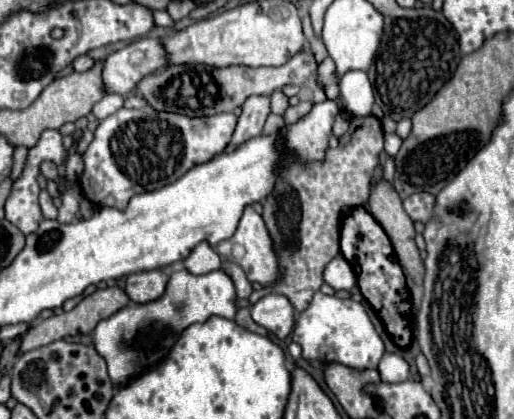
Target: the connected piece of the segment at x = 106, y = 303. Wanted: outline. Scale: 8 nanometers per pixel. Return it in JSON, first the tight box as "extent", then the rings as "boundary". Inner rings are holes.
{"extent":[21,286,131,352],"boundary":[[[107,286],[103,290],[95,290],[93,294],[85,296],[73,310],[69,312],[61,312],[61,314],[55,314],[43,322],[39,322],[37,326],[33,326],[21,340],[21,352],[29,352],[29,350],[35,350],[39,346],[45,346],[45,344],[51,344],[51,342],[57,342],[65,336],[75,336],[75,334],[91,334],[95,330],[95,326],[109,318],[111,314],[115,314],[117,310],[121,310],[123,306],[127,306],[131,300],[127,298],[125,290],[121,290],[119,286]]]}

